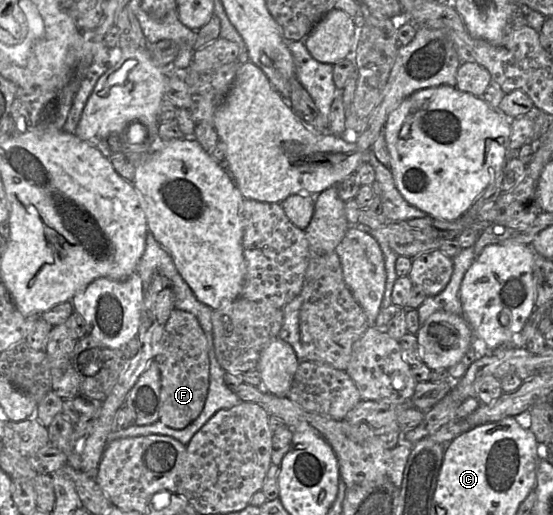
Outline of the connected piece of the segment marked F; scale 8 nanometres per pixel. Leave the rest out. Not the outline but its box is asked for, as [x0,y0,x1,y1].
[154,308,209,430]

